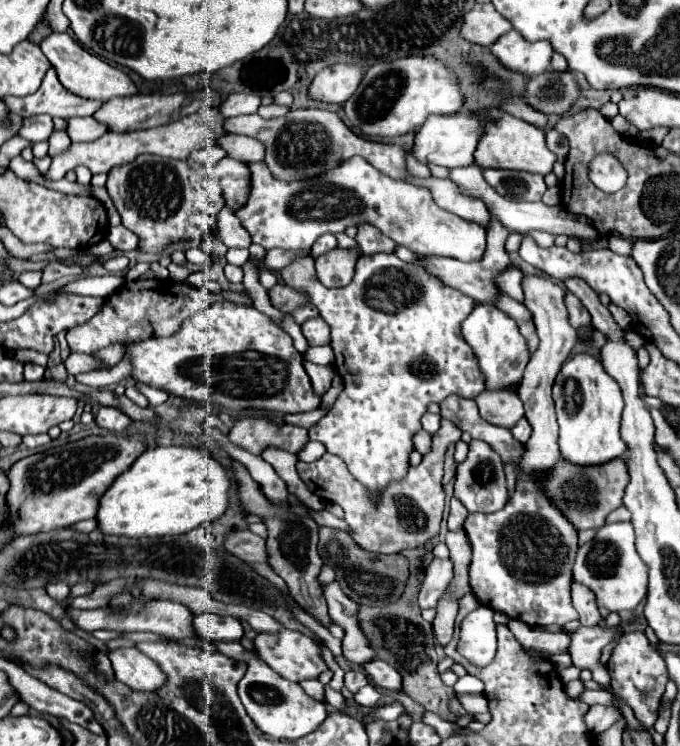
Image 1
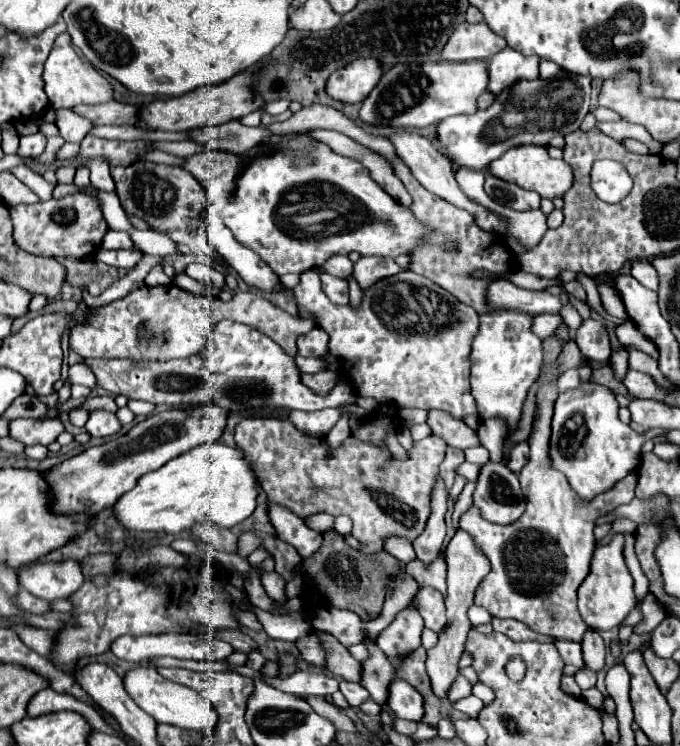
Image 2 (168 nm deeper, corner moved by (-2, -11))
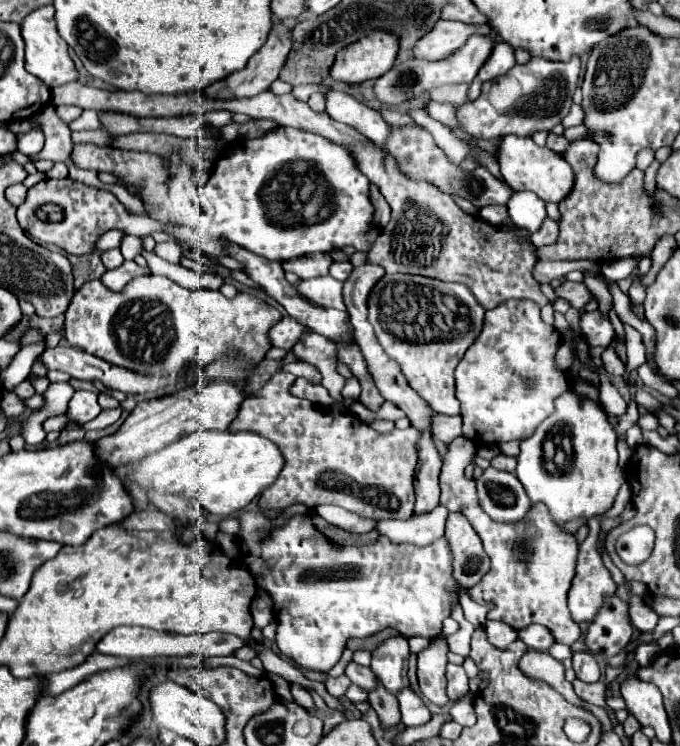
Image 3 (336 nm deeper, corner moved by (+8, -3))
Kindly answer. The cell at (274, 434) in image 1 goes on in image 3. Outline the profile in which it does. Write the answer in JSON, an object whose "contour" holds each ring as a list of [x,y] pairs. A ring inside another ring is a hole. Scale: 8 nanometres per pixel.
{"contour":[[[284,371],[274,373],[270,381],[256,395],[248,397],[242,403],[238,417],[230,425],[230,431],[254,431],[268,437],[280,447],[286,459],[286,465],[280,477],[276,479],[276,483],[262,493],[260,509],[282,511],[290,505],[306,505],[308,509],[314,509],[316,505],[332,503],[376,521],[410,519],[414,515],[414,473],[418,463],[416,457],[418,429],[408,427],[402,431],[392,429],[390,433],[378,433],[350,411],[320,409],[306,399],[298,399],[290,395],[290,383],[294,383],[294,379],[296,377]]]}

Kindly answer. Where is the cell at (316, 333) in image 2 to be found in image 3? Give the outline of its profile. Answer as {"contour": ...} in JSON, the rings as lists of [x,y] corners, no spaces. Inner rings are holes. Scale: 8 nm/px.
{"contour":[[[284,315],[274,327],[270,327],[268,335],[270,335],[270,345],[272,347],[280,347],[290,351],[294,347],[294,343],[300,339],[304,327],[300,323],[296,323],[292,317]]]}

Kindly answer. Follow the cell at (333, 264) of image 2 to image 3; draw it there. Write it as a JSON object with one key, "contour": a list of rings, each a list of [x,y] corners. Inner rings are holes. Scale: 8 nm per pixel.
{"contour":[[[336,261],[336,263],[332,263],[332,267],[330,267],[330,275],[332,275],[334,279],[338,279],[338,281],[346,281],[352,269],[354,269],[354,267],[352,267],[350,261]]]}

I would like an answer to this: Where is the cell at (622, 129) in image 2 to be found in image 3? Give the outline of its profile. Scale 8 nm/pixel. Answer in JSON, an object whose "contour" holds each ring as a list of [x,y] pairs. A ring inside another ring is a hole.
{"contour":[[[572,105],[572,109],[570,109],[570,113],[562,119],[562,125],[564,127],[574,127],[574,125],[582,125],[582,119],[584,119],[584,111],[582,111],[582,107],[580,105]]]}

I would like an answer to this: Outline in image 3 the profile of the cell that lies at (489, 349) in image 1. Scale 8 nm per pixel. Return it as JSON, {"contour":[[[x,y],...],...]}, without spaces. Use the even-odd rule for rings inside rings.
{"contour":[[[506,301],[484,317],[484,329],[478,341],[466,351],[456,367],[456,397],[462,403],[462,435],[472,443],[496,445],[504,441],[524,441],[534,429],[554,411],[554,399],[570,389],[570,377],[556,365],[556,351],[562,345],[562,335],[546,325],[540,317],[540,307],[530,301]]]}

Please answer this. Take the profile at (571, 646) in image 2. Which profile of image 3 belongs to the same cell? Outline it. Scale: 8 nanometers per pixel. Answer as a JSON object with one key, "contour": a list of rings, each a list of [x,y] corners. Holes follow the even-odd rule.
{"contour":[[[528,625],[522,631],[518,631],[518,637],[530,647],[530,649],[540,649],[548,651],[554,643],[554,637],[550,635],[548,629],[542,629],[540,625]]]}

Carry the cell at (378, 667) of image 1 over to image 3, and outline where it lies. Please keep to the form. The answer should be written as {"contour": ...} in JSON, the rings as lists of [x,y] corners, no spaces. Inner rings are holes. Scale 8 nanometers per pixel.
{"contour":[[[410,687],[400,691],[398,701],[400,701],[404,727],[418,727],[418,725],[424,725],[430,721],[430,717],[432,717],[430,709],[424,705],[424,701]]]}

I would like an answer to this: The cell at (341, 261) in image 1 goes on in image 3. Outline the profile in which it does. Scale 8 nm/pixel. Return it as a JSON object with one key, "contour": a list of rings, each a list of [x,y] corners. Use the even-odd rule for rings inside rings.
{"contour":[[[334,277],[306,279],[306,281],[300,281],[300,285],[296,289],[304,299],[312,301],[314,305],[330,307],[330,309],[344,309],[342,283],[336,281]]]}

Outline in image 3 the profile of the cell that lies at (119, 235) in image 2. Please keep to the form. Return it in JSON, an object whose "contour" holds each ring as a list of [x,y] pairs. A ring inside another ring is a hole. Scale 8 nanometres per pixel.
{"contour":[[[124,237],[124,243],[120,247],[124,259],[134,259],[138,253],[140,253],[140,247],[142,247],[142,239],[140,237]]]}

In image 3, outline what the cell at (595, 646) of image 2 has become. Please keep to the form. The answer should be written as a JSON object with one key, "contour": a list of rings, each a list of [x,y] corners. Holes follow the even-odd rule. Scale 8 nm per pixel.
{"contour":[[[580,651],[572,657],[574,661],[574,671],[576,671],[576,679],[584,681],[584,683],[596,683],[600,679],[600,667],[594,659],[594,655],[590,655],[588,651]]]}

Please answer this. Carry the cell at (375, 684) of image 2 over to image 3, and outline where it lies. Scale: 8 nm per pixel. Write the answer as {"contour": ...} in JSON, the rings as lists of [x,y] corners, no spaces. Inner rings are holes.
{"contour":[[[378,685],[370,693],[370,705],[378,713],[378,719],[380,719],[380,727],[382,729],[390,729],[390,727],[394,727],[394,725],[400,723],[398,699],[394,695],[390,695],[382,685]]]}

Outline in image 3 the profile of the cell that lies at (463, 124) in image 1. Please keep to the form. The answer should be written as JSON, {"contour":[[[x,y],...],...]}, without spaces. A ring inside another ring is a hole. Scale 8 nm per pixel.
{"contour":[[[574,55],[570,61],[546,61],[540,57],[530,57],[528,63],[514,67],[514,77],[530,77],[530,95],[522,95],[520,101],[508,109],[498,111],[488,101],[488,93],[482,91],[482,95],[476,101],[468,101],[458,107],[458,121],[462,131],[466,131],[472,137],[480,139],[494,139],[504,135],[520,135],[530,137],[536,131],[550,131],[554,125],[562,121],[564,115],[568,115],[572,105],[572,93],[576,89],[580,75],[580,59]]]}

